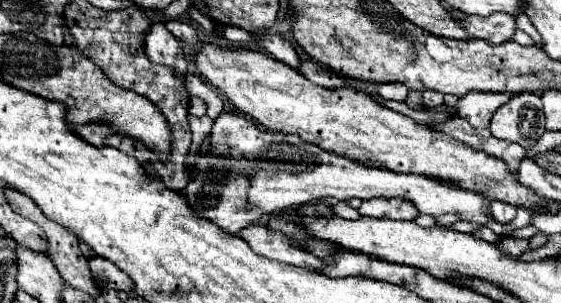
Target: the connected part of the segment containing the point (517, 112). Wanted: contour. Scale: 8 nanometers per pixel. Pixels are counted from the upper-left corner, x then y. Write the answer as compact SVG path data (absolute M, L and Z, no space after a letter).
M515 95L493 113L489 129L497 139L533 147L545 133L541 95Z

